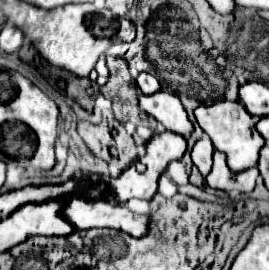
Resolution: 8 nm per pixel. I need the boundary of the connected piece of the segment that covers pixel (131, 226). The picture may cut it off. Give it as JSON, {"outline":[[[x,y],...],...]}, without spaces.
{"outline":[[[70,198],[70,202],[66,202],[66,218],[74,222],[76,230],[114,228],[134,238],[144,236],[148,230],[146,214],[134,214],[124,206],[112,206],[106,200]]]}

